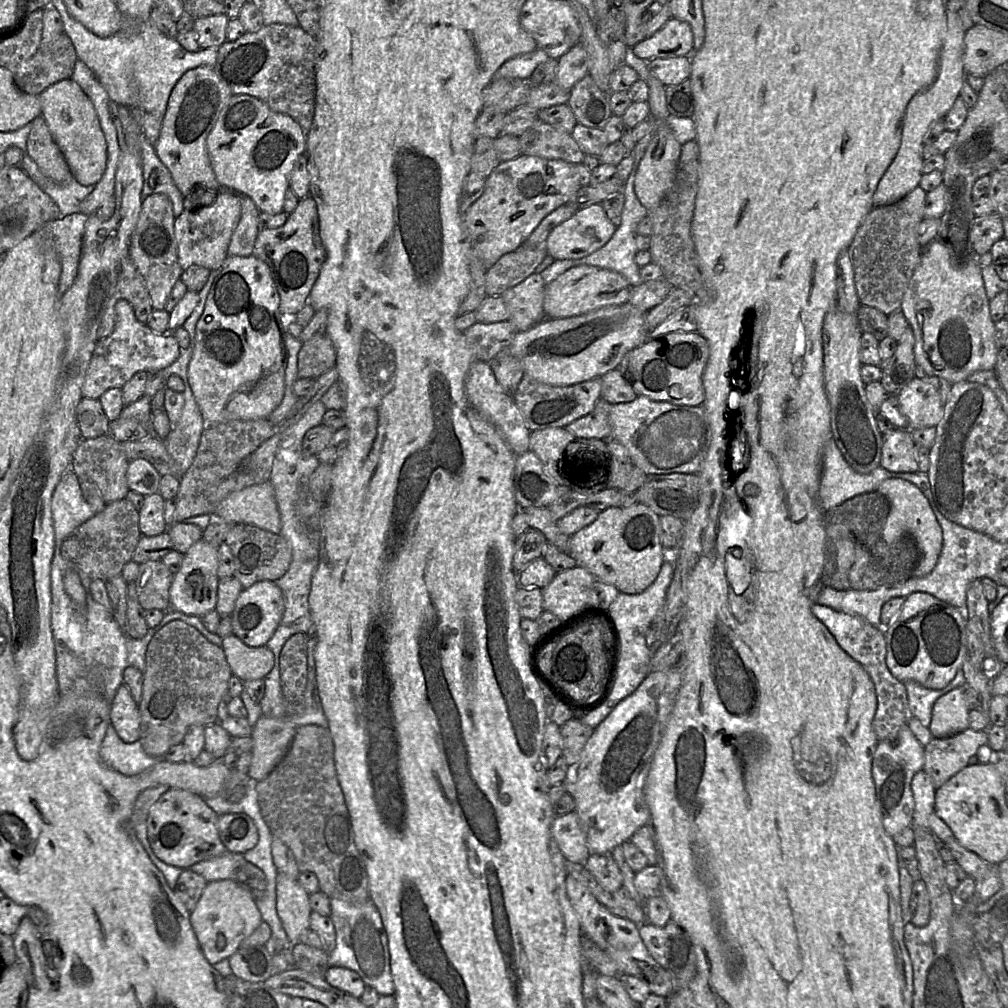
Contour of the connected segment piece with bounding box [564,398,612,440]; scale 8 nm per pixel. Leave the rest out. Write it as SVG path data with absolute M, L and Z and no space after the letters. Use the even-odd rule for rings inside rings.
M600 398L589 414L573 421L564 428L575 436L576 439L608 440L611 438L610 405L612 404Z

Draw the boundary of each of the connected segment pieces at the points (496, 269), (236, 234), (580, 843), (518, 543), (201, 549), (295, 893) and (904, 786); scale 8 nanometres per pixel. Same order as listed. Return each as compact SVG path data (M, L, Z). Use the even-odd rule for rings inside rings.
M571 204L558 207L540 222L531 235L517 249L501 256L486 272L485 290L487 296L500 296L503 292L516 286L535 273L536 267L548 255L547 238L550 232L556 226L573 216L578 210L577 206Z
M238 194L241 203L241 217L231 236L227 249L229 256L249 256L253 252L255 240L260 231L260 210L251 198Z
M573 811L563 816L555 816L550 830L564 858L585 865L590 853L586 832L578 814Z
M529 527L515 539L512 562L514 570L521 572L533 560L542 557L547 544L548 541L541 531Z
M203 539L193 544L184 554L180 569L174 573L170 587L170 607L187 615L202 617L216 608L219 577L218 547Z
M277 874L276 909L290 945L299 943L301 936L310 929L312 910L309 894L298 880Z
M908 724L900 729L895 740L878 742L873 757L872 776L881 808L882 823L890 836L912 826L915 801L911 782L914 775L923 769L924 763L925 747L919 743Z

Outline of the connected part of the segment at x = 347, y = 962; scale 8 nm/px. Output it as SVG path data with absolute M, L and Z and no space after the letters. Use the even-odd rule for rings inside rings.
M330 898L331 913L336 933L336 946L328 955L328 967L344 967L359 974L365 985L373 987L380 995L394 995L395 984L390 970L388 937L380 913L371 899L363 903L349 903L337 898Z

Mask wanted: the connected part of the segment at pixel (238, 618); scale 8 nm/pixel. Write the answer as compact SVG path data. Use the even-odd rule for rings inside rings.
M262 580L244 588L239 594L231 614L233 635L250 647L265 646L272 637L284 611L284 596L273 582Z

